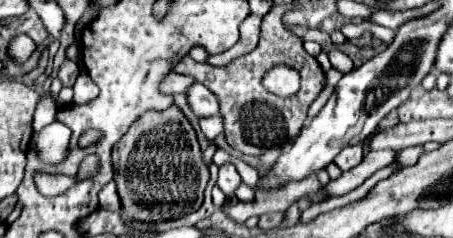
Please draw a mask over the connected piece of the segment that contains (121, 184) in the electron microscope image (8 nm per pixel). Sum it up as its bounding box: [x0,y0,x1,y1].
[113,106,209,222]

